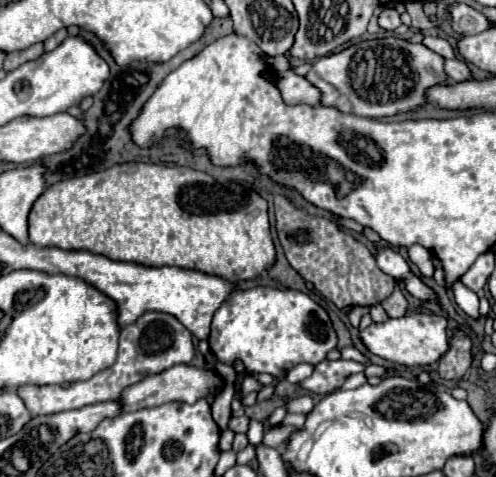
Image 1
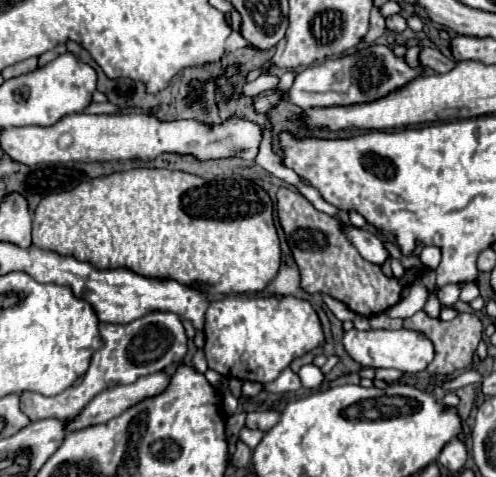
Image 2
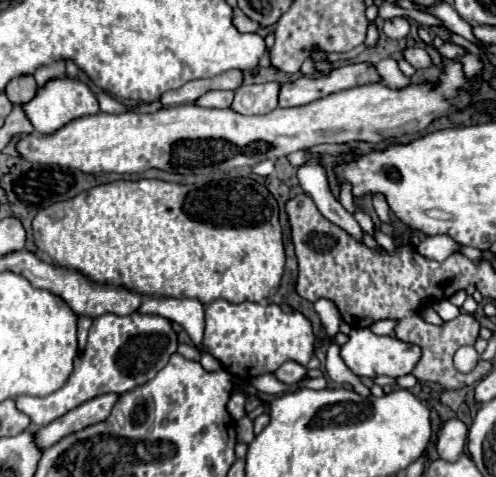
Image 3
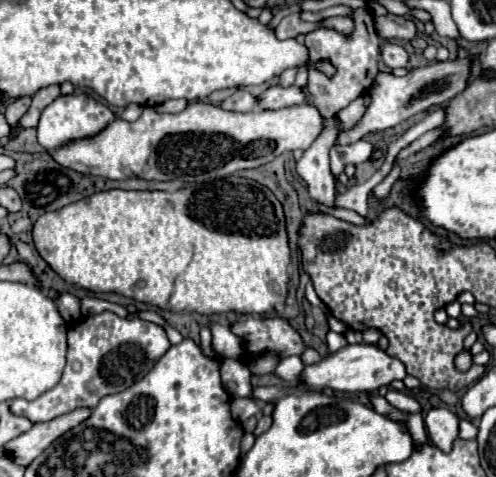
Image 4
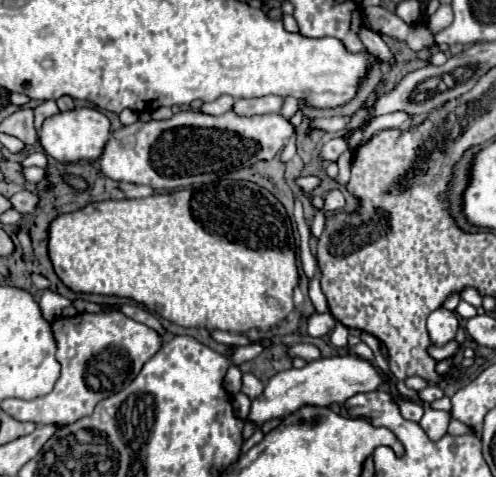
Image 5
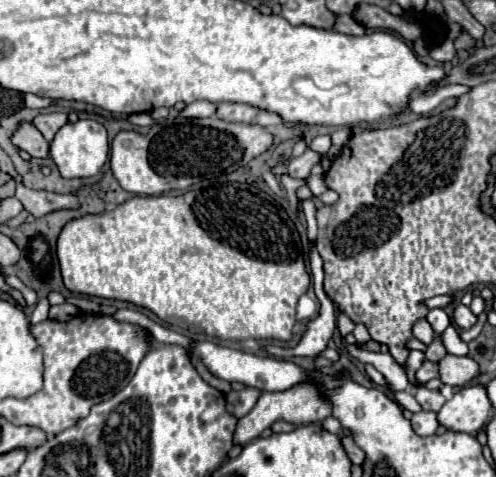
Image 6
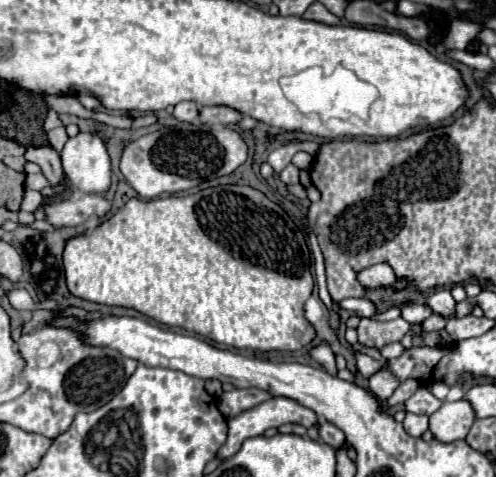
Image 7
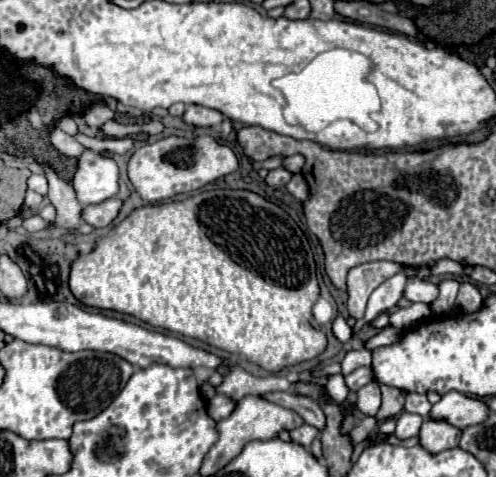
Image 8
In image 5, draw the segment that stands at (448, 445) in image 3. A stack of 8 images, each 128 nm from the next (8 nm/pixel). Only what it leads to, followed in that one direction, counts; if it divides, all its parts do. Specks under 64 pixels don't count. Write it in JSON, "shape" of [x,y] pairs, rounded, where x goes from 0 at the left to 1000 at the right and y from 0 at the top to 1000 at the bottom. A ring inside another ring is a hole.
{"shape":[[[855,847],[855,872],[851,872],[851,881],[843,889],[863,910],[867,922],[887,922],[887,914],[895,914],[899,901],[903,901],[903,885],[907,885],[903,864],[875,860],[863,847]]]}

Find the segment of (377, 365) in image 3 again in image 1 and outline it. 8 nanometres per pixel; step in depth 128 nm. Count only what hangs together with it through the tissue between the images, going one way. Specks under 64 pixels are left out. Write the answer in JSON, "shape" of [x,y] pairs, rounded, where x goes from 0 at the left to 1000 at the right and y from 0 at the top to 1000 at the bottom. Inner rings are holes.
{"shape":[[[827,654],[815,667],[778,671],[766,679],[746,679],[738,692],[726,696],[726,713],[746,734],[746,742],[766,746],[790,763],[810,767],[871,767],[887,755],[887,746],[903,734],[903,704],[899,704],[899,667],[879,658],[855,654]]]}

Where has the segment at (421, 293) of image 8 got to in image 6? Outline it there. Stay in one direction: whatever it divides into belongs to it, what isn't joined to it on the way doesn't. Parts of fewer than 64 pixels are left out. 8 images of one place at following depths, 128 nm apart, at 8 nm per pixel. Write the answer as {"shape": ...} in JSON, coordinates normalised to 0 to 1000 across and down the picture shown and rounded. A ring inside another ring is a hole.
{"shape":[[[927,633],[911,637],[911,662],[907,667],[911,667],[911,675],[923,688],[935,688],[935,692],[944,692],[944,688],[952,688],[960,679],[960,662],[935,637],[927,637]]]}

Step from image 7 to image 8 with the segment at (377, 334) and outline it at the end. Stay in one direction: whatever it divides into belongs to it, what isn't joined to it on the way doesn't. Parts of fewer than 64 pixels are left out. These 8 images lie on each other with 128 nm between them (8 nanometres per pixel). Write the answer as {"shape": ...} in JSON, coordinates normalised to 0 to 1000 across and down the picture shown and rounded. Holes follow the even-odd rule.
{"shape":[[[742,549],[710,562],[698,579],[698,612],[702,612],[702,654],[718,671],[734,662],[738,629],[754,604],[762,604],[774,587],[802,574],[810,566],[798,549]]]}

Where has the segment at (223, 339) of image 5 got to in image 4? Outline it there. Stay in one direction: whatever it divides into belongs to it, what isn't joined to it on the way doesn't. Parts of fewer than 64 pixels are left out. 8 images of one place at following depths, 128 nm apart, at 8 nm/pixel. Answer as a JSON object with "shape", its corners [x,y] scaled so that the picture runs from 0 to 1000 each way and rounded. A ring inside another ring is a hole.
{"shape":[[[407,688],[407,692],[403,692],[403,725],[407,725],[407,734],[411,734],[419,746],[444,751],[444,746],[440,746],[440,742],[427,734],[423,713],[427,713],[427,696],[423,696],[423,688]]]}

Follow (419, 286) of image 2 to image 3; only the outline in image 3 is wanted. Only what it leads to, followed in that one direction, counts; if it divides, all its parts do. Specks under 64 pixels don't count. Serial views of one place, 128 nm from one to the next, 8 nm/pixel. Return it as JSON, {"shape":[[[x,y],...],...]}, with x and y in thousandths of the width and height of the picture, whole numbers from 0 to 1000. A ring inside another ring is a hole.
{"shape":[[[766,671],[766,675],[750,679],[746,692],[750,692],[758,704],[782,704],[782,700],[790,700],[790,692],[794,692],[794,671]]]}

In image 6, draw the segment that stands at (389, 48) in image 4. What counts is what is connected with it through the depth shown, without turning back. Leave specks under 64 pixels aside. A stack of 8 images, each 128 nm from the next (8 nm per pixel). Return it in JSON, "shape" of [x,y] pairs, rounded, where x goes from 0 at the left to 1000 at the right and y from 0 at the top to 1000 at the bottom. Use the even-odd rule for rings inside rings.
{"shape":[[[681,29],[677,46],[673,46],[673,63],[702,67],[702,71],[714,71],[714,75],[726,75],[726,71],[738,67],[726,50],[718,50],[718,42],[710,42],[706,29]]]}

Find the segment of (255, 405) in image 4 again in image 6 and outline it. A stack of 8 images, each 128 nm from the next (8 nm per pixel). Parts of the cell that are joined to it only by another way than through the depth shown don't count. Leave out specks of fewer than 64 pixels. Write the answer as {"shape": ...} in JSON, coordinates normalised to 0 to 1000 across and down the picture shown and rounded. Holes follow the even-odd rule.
{"shape":[[[488,813],[480,822],[460,822],[456,826],[456,860],[476,876],[496,872],[508,860],[508,851],[516,847],[520,830],[524,830],[520,813]]]}

